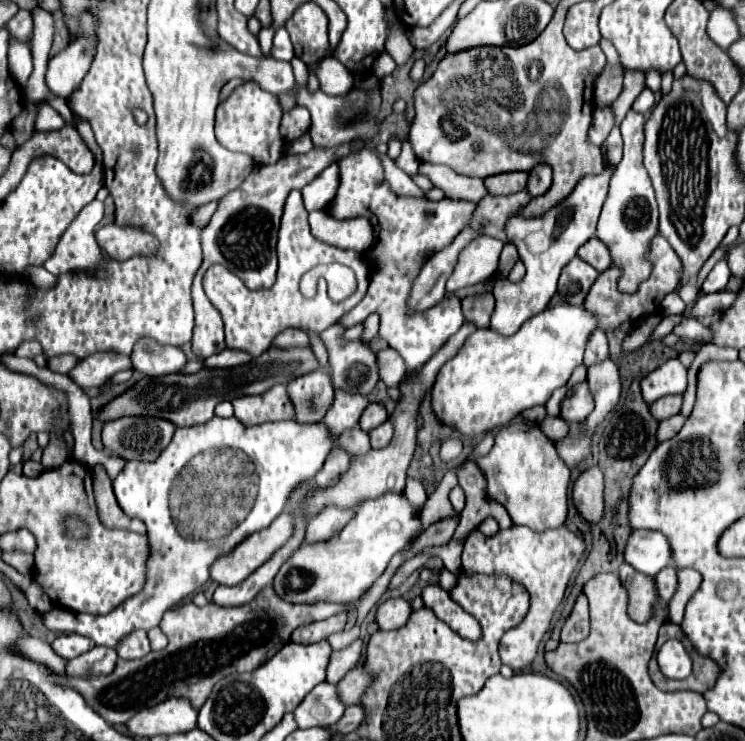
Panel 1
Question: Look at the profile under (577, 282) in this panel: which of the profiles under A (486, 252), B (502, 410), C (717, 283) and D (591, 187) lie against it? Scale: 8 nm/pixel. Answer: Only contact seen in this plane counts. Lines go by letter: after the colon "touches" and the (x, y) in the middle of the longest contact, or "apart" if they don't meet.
A: apart
B: touches (570, 304)
C: apart
D: touches (560, 274)

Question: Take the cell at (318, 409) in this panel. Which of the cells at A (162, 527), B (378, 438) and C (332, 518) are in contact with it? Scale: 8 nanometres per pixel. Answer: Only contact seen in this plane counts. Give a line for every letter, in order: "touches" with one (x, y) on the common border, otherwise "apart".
A: touches (306, 423)
B: apart
C: apart

